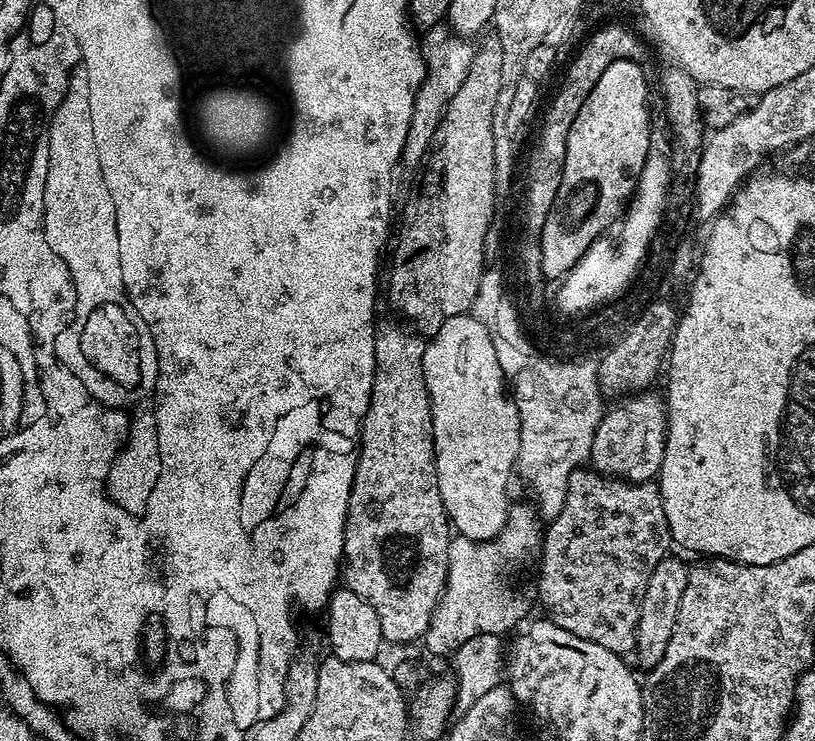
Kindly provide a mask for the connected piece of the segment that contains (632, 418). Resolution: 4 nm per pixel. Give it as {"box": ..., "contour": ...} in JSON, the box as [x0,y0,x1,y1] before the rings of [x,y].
{"box":[590,390,668,484],"contour":[[[645,390],[625,395],[617,399],[616,404],[607,409],[600,417],[600,424],[594,434],[590,464],[601,476],[610,476],[617,480],[627,480],[629,484],[646,484],[655,481],[660,475],[662,458],[666,450],[668,437],[668,409],[663,395],[655,396],[655,391]]]}

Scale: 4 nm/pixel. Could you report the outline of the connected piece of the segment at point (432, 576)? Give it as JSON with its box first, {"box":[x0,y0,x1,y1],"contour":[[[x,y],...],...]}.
{"box":[342,327,454,645],"contour":[[[381,327],[376,333],[374,386],[370,406],[360,426],[356,474],[344,527],[343,563],[346,567],[342,572],[343,579],[358,598],[366,598],[366,602],[374,606],[382,622],[382,634],[389,645],[408,644],[427,633],[434,610],[444,594],[448,547],[454,535],[438,490],[432,407],[422,370],[424,346],[425,341],[412,330]]]}

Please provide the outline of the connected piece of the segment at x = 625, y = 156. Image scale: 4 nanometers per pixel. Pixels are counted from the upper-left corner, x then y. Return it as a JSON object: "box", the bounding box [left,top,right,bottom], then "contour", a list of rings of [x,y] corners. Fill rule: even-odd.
{"box":[540,60,654,278],"contour":[[[619,60],[606,66],[570,126],[562,182],[540,230],[540,267],[545,277],[560,278],[569,272],[588,247],[621,219],[636,191],[654,134],[648,121],[650,80],[638,65],[636,60]]]}

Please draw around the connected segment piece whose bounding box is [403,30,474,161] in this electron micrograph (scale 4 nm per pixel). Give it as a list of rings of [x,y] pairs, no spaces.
[[[432,30],[428,36],[419,41],[420,53],[424,56],[426,75],[420,84],[420,89],[415,92],[412,101],[412,129],[408,132],[408,141],[404,147],[403,159],[416,160],[423,157],[429,151],[436,135],[436,129],[440,126],[440,120],[444,116],[444,109],[454,98],[454,94],[462,86],[462,82],[468,77],[468,71],[472,65],[474,48],[467,39],[444,40],[440,44],[439,31]]]

